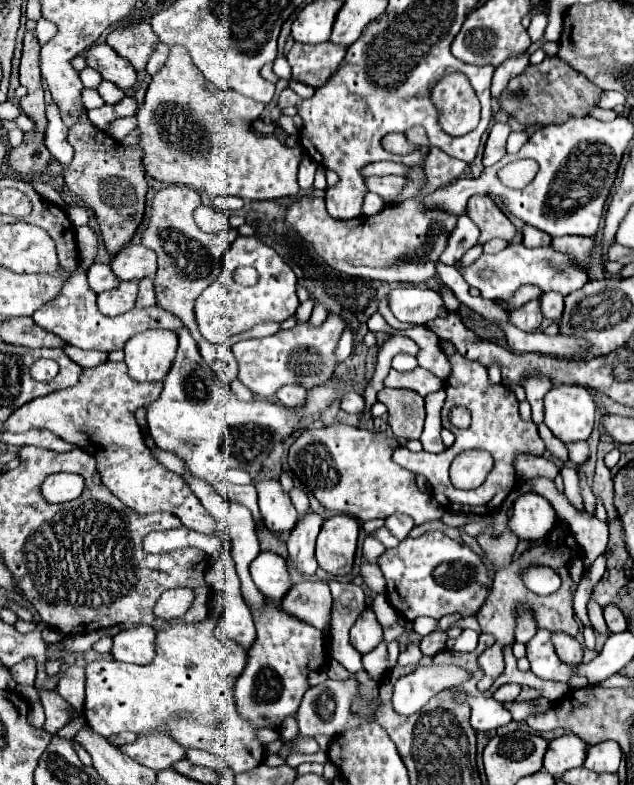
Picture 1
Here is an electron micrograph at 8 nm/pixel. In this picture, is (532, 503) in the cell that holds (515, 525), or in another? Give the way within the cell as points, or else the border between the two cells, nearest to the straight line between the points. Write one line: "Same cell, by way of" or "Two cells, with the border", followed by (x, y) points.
Same cell, by way of (518, 509)

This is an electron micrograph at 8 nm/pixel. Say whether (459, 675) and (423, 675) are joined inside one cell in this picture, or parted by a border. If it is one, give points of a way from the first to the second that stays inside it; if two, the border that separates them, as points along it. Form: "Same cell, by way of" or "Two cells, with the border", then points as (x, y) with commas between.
Same cell, by way of (441, 679)

